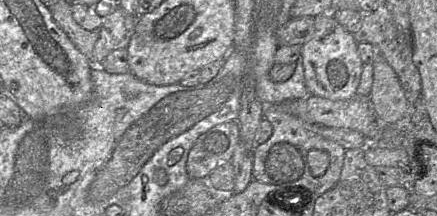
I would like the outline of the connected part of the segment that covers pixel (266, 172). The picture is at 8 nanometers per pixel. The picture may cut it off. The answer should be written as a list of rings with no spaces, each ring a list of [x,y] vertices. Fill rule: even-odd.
[[[266,106],[264,117],[272,123],[273,133],[264,143],[256,144],[252,151],[254,179],[277,185],[291,193],[299,193],[300,195],[307,193],[309,197],[317,197],[337,184],[344,163],[345,148],[316,133],[317,125],[304,122],[283,111],[280,106]],[[312,149],[323,150],[329,154],[329,167],[319,177],[311,174],[308,165],[307,154]]]

